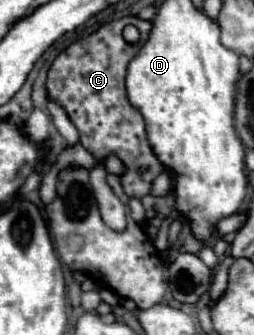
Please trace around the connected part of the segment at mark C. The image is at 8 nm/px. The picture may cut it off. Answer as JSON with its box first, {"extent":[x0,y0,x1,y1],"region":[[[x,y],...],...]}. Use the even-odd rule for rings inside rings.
{"extent":[47,16,163,198],"region":[[[125,16],[121,20],[113,20],[101,26],[97,32],[87,36],[85,52],[61,52],[49,68],[47,74],[47,94],[49,100],[57,102],[75,124],[81,136],[81,144],[87,152],[93,154],[95,160],[105,160],[109,154],[115,154],[125,164],[125,172],[121,174],[121,184],[127,196],[143,198],[149,194],[151,182],[163,172],[161,162],[153,154],[147,136],[145,136],[145,122],[137,108],[133,108],[125,94],[125,74],[131,58],[139,52],[139,48],[149,38],[153,24],[141,20],[137,16]],[[133,24],[141,32],[141,40],[137,44],[127,44],[121,36],[123,28]],[[145,166],[147,172],[139,172]]]}

